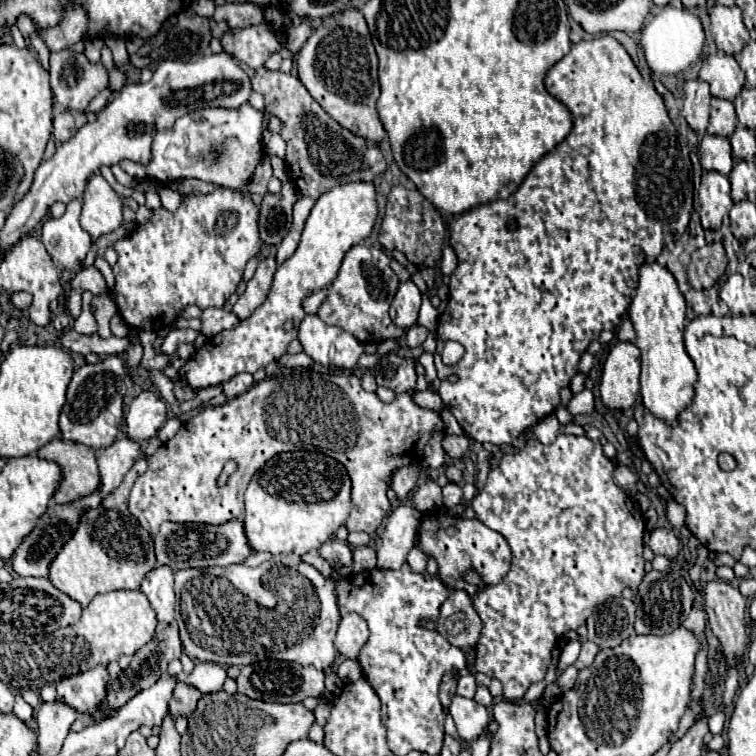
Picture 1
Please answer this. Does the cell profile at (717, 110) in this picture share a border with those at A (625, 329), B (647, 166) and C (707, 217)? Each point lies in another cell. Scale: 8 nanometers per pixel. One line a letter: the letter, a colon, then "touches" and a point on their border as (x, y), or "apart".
A: apart
B: apart
C: apart

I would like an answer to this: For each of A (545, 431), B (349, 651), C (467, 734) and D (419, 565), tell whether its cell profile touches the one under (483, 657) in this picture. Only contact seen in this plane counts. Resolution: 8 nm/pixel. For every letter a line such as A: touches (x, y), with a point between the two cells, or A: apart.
A: touches (547, 443)
B: apart
C: apart
D: apart

